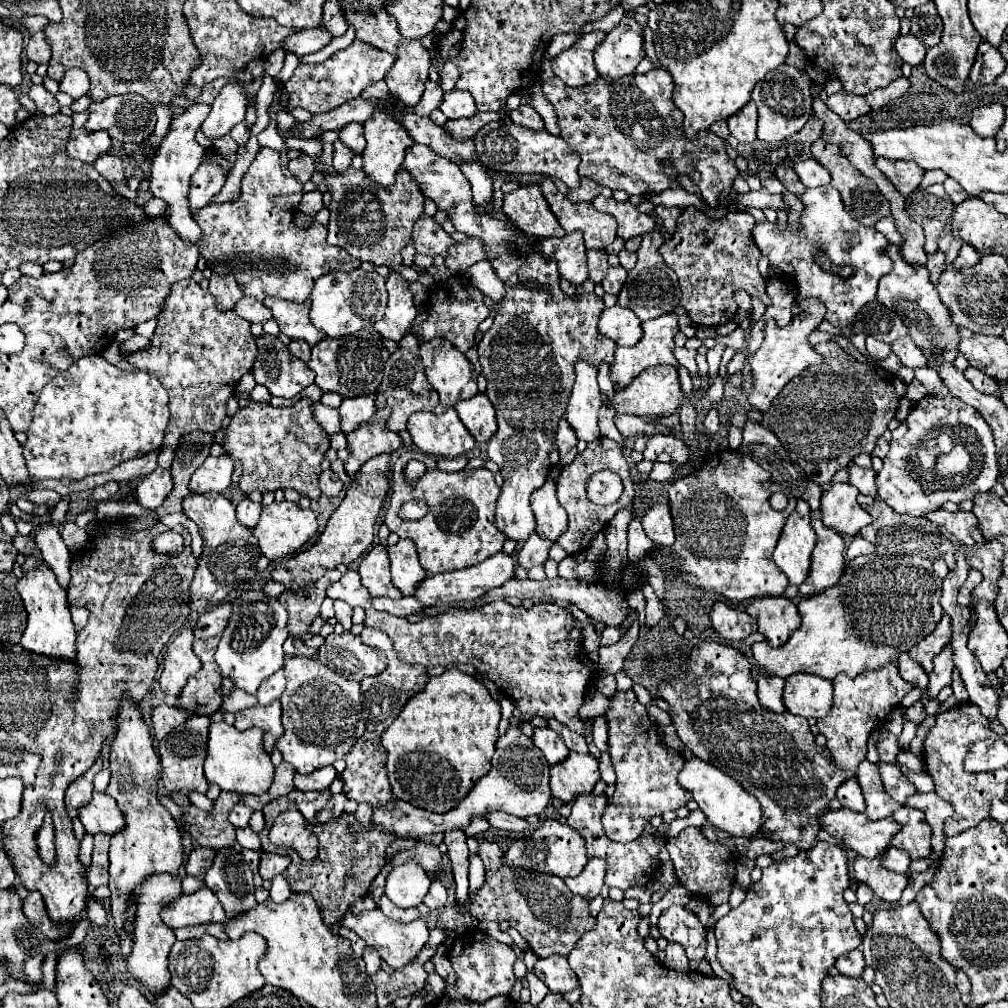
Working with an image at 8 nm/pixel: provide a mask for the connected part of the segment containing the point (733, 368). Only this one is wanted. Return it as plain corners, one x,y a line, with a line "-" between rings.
735,353
735,357
727,363
727,375
731,377
735,373
741,373
743,365
745,365
745,355
743,353

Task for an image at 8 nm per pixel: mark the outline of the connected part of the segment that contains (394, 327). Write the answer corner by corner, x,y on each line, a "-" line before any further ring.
393,271
387,277
387,291
389,291
389,303
385,309
385,317
373,325
385,339
401,341
401,337
411,327
417,307
413,303
413,293
409,291
409,283
403,279
401,273

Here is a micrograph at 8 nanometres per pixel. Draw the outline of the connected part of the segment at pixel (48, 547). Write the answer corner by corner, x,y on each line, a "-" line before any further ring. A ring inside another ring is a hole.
51,521
37,523
35,525
35,543
41,549
43,559
47,559
47,565
55,571
55,575
59,575
59,583
63,583
63,587
67,587
69,579
71,579
71,573
67,567
71,553
67,549
67,545
63,543
57,525

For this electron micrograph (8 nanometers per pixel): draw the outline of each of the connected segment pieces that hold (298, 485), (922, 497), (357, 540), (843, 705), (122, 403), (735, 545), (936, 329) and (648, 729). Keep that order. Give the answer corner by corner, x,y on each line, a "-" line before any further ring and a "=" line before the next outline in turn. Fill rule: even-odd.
299,399
291,407
271,407
269,403
251,401
247,407
239,409
231,419
225,439
225,453
241,459
243,473
239,479
239,489
243,493
251,491
277,491
277,489
297,489
309,499
319,499
319,475
321,461
331,449
329,433
317,423
313,415
313,401
=
925,395
917,401
907,417
907,433
899,441
891,441
891,449
883,461
883,469
877,473
877,493
879,497
893,507
897,513
917,515
923,517
931,511
941,509
945,501
961,503
973,499
973,495
991,491
999,479
997,455
995,455
995,441
993,431
987,421
975,411
975,407
963,403
961,399
947,395
947,397
933,397
=
379,455
379,459
371,459
371,463
363,465
363,471
359,471
359,475
353,477
353,485
349,487
343,503
331,515
331,519
329,519
325,531
319,535
317,543
313,543
307,551
301,551
293,557
281,559
275,565
275,569
271,571
271,579
275,583
281,583
291,591
307,587
307,585
315,583
317,579
321,579
329,569
335,569
341,563
349,565
349,563
357,561
363,553
369,551
369,547
373,545
373,539
375,539
377,515
379,515
381,505
389,491
389,479
387,479
389,461
391,461
391,455
=
887,665
883,669
859,675
855,679
841,673
833,679
833,689
835,695
831,713
827,715
827,719
819,719
817,727
819,733
827,737
825,749
829,751
835,767
857,775
857,767
867,755
867,739
871,731
877,729
891,715
891,711
895,711
901,705
903,697
913,689
913,685
899,675
897,665
=
99,353
85,355
83,359
75,361
67,371
51,379
39,395
31,431
27,431
27,441
23,445
23,455
27,459
31,479
79,481
87,475
105,473
127,459
159,449
169,425
169,417
171,413
167,391
153,375
141,371
123,371
105,361
=
715,451
711,453
711,459
703,461
703,467
697,475
681,477
669,485
669,507
675,523
675,559
677,569
681,569
689,583
695,587
711,589
721,593
723,597
741,603
751,597
767,597
767,595
783,595
789,587
789,581
785,575
775,567
773,561
773,549
779,539
779,531
787,519
787,515
795,509
797,499
787,491
781,489
779,483
773,485
771,491
765,491
761,483
765,479
771,479
771,473
761,469
751,457
741,455
737,451
-
773,491
783,491
789,497
789,503
783,511
775,511
769,505
769,497
=
895,245
887,247
887,255
893,261
893,269
889,275
883,275
883,279
879,281
877,299
885,307
891,307
891,311
895,311
903,319
905,327
909,329
911,339
925,355
943,353
945,349
957,351
959,341
961,341
959,327
951,321
951,313
939,299
937,289
929,279
929,271
925,267
907,267
907,263
903,263
903,259
899,255
899,247
895,247
=
633,689
619,691
611,697
607,719
609,755
617,773
617,791
607,799
601,823
611,841
627,843
643,833
651,817
663,815
665,811
677,811
679,807
687,805
691,791
685,791
677,781
677,775
685,765
685,757
661,741
659,727
651,721
647,709
637,701

